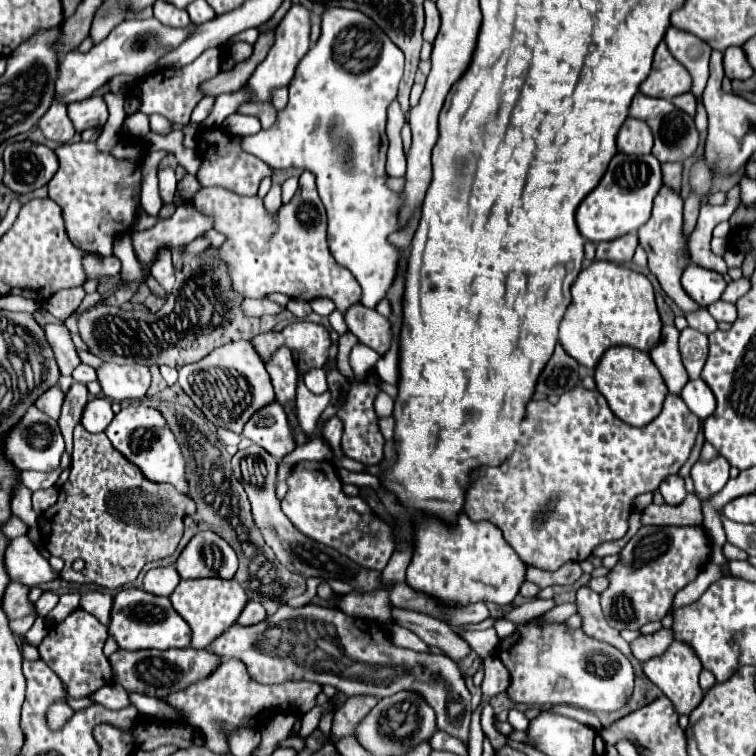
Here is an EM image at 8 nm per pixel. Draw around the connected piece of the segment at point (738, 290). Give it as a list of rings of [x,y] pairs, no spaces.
[[[740,278],[740,280],[730,280],[724,294],[722,294],[722,300],[726,302],[736,302],[738,298],[742,298],[746,292],[750,290],[750,280],[748,278]]]

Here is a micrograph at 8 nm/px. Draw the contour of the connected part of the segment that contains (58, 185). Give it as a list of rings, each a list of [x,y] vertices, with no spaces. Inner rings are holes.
[[[68,142],[56,148],[56,156],[60,162],[58,172],[48,182],[50,198],[62,208],[62,216],[66,222],[68,236],[74,244],[84,250],[100,252],[102,256],[112,256],[114,240],[120,234],[126,234],[134,228],[134,218],[138,216],[138,188],[142,184],[142,168],[132,164],[130,160],[118,160],[110,152],[100,152],[96,142]]]

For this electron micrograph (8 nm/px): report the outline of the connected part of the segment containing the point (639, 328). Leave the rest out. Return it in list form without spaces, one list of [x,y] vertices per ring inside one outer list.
[[[612,262],[588,264],[572,284],[572,302],[560,324],[560,342],[574,360],[594,370],[612,346],[630,346],[650,352],[662,336],[662,320],[654,302],[650,280]]]

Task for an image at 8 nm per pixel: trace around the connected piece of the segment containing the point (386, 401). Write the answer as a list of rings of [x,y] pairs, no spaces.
[[[382,392],[382,394],[378,394],[376,400],[374,400],[374,408],[376,408],[376,412],[378,412],[380,418],[384,418],[384,416],[392,416],[394,400],[392,400],[386,392]]]

